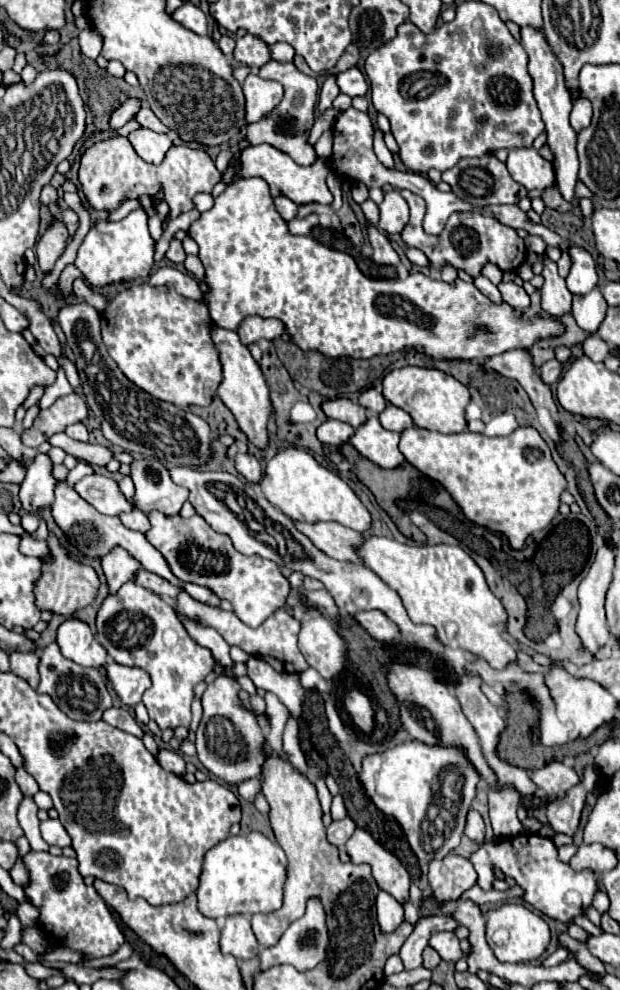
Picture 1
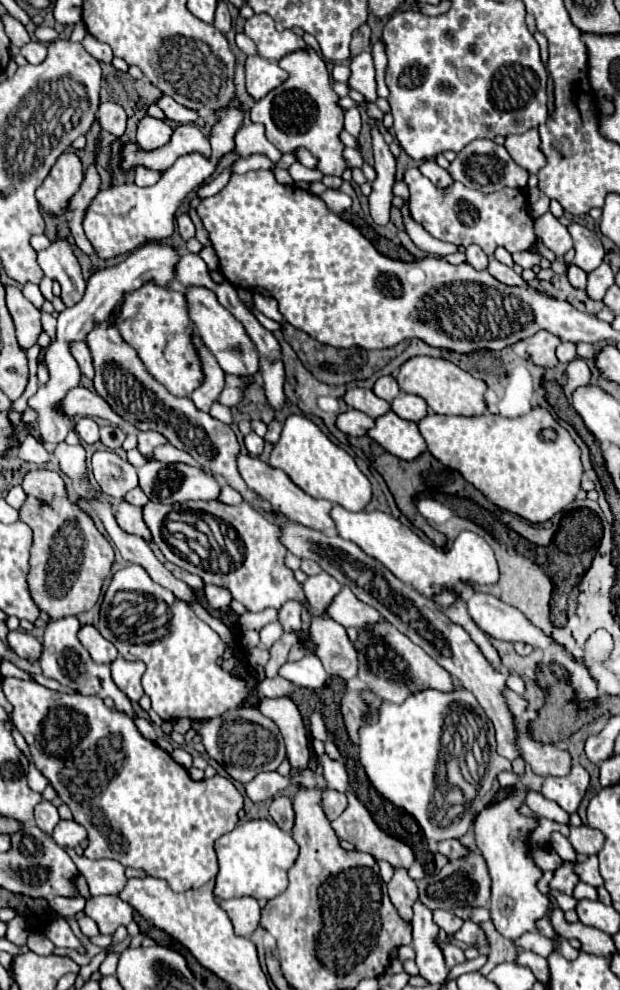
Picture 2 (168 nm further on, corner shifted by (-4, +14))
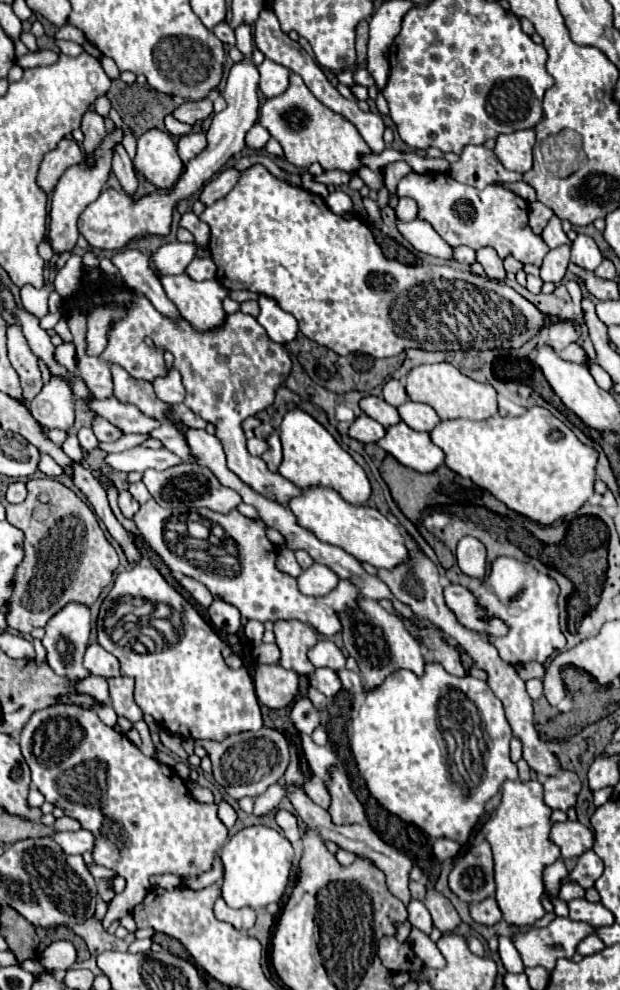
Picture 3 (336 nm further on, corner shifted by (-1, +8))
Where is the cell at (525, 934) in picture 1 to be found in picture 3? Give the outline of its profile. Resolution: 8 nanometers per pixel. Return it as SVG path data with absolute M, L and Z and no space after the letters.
M506 780L498 810L480 830L494 854L494 898L502 920L514 928L532 926L546 914L542 908L544 868L560 858L560 848L550 840L550 814L552 810L542 800L542 784L538 780Z

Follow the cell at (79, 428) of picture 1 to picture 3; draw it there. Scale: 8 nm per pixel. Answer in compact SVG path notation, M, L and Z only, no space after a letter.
M80 428L80 430L78 430L78 440L80 440L80 446L82 446L84 450L92 450L92 448L98 446L98 440L96 440L92 428Z

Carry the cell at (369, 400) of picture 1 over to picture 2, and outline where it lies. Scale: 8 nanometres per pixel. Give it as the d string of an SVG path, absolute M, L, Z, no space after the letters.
M383 376L383 378L379 378L379 380L375 382L373 392L375 392L379 398L391 402L391 400L395 400L395 398L401 394L401 388L399 388L399 384L397 384L397 380L395 380L393 376Z

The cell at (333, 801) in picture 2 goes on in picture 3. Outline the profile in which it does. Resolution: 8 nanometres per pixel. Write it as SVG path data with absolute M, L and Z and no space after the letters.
M306 780L304 782L304 792L312 798L312 802L316 802L320 808L328 810L330 808L330 794L328 794L328 788L318 780Z

